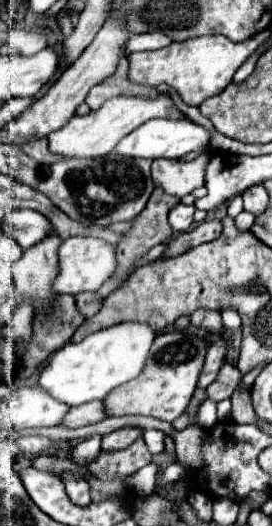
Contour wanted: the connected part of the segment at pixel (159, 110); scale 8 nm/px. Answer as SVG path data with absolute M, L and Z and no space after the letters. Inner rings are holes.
M112 98L108 100L100 110L90 112L86 116L74 116L68 126L64 126L58 132L52 132L48 136L48 148L52 154L64 156L64 158L102 158L110 154L116 144L130 134L134 128L138 128L142 122L150 118L182 118L188 120L184 114L172 114L174 104L170 98L156 98L156 100L146 100L146 98Z

